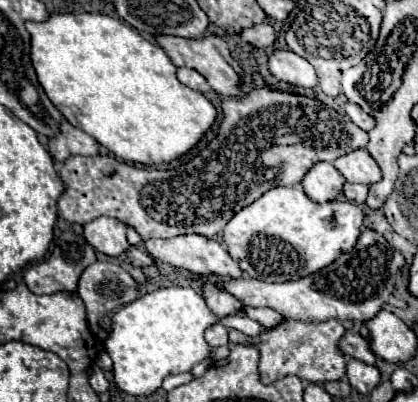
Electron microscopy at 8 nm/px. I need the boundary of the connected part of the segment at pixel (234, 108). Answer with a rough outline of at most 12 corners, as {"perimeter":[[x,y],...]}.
{"perimeter":[[254,75],[176,169],[60,165],[60,215],[214,237],[368,133]]}

